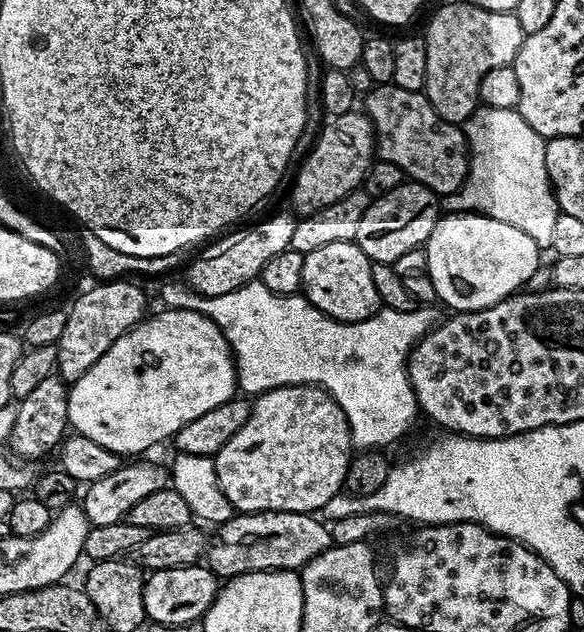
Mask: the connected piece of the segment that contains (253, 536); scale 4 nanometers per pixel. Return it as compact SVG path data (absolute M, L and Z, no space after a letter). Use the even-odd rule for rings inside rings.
M306 511L235 513L216 531L207 545L205 566L223 581L254 571L299 571L333 545L330 526Z

